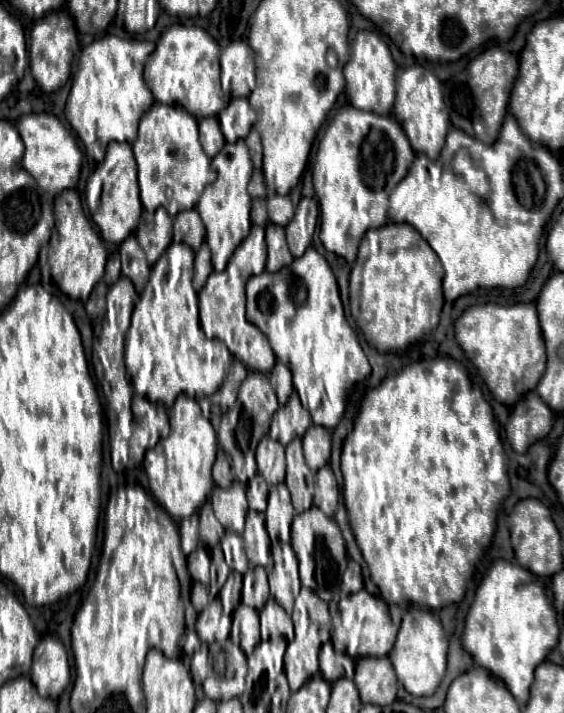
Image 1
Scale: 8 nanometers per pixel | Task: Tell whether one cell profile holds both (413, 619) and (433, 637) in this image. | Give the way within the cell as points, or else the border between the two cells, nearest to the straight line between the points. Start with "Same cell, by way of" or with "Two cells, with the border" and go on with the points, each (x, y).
Same cell, by way of (426, 626)

